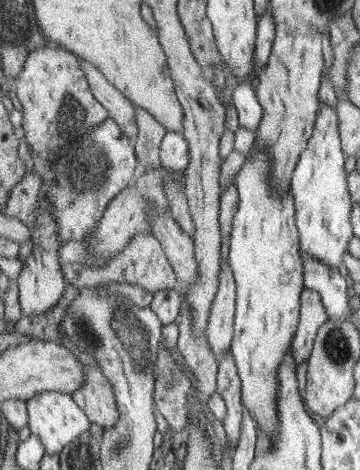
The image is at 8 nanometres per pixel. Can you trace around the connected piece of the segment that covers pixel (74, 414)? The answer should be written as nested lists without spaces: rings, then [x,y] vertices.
[[[45,391],[26,401],[28,412],[28,427],[32,435],[36,435],[43,445],[45,453],[60,454],[68,445],[73,444],[91,427],[88,415],[74,401],[71,394]]]

